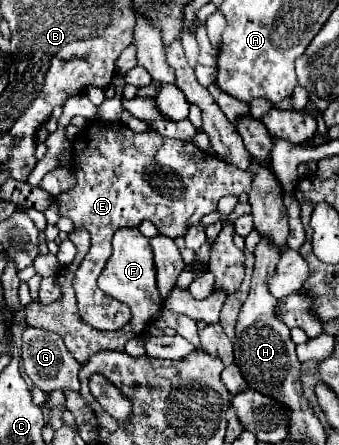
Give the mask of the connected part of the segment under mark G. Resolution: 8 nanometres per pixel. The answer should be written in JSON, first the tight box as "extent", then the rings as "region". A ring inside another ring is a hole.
{"extent":[20,326,80,392],"region":[[[30,326],[24,328],[20,350],[22,350],[24,372],[34,382],[34,386],[42,388],[44,392],[52,392],[56,388],[70,388],[70,390],[76,390],[76,392],[80,390],[80,380],[78,380],[80,364],[74,360],[74,356],[66,350],[64,342],[54,332],[30,328]]]}

